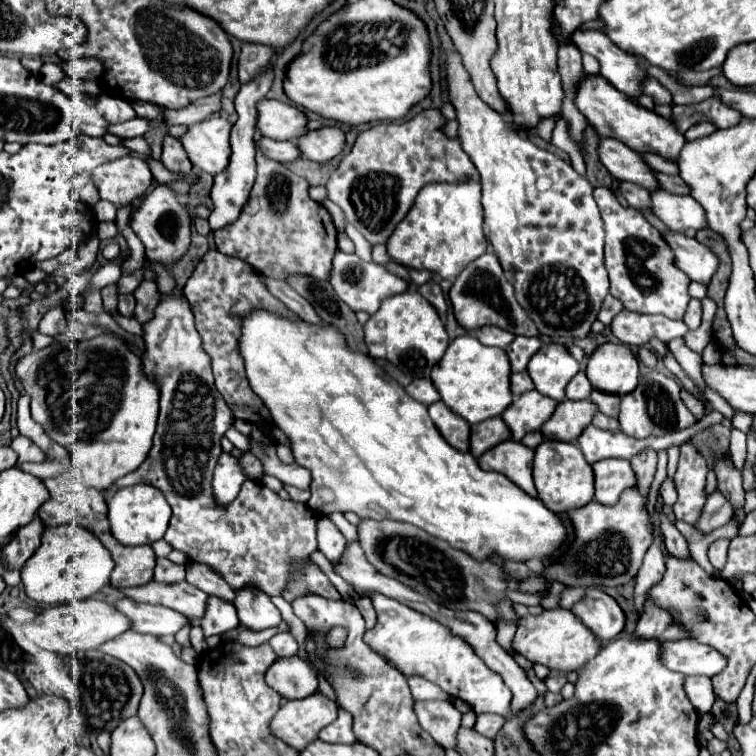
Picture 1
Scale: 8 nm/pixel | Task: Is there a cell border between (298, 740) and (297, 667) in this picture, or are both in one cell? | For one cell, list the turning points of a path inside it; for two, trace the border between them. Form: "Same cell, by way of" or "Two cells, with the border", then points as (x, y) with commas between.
Two cells, with the border (283, 701), (305, 699), (308, 698), (310, 695), (319, 692)

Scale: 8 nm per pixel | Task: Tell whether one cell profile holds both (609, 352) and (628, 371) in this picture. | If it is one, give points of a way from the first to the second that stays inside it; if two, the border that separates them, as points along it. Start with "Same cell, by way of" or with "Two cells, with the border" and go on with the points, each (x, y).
Same cell, by way of (626, 366)

